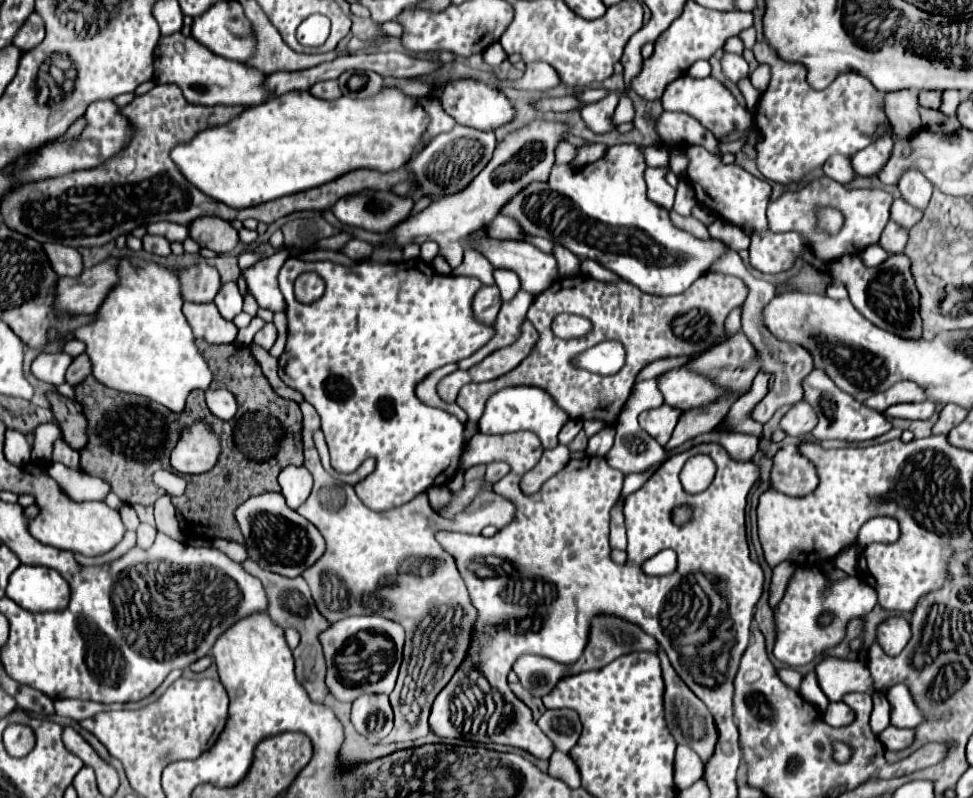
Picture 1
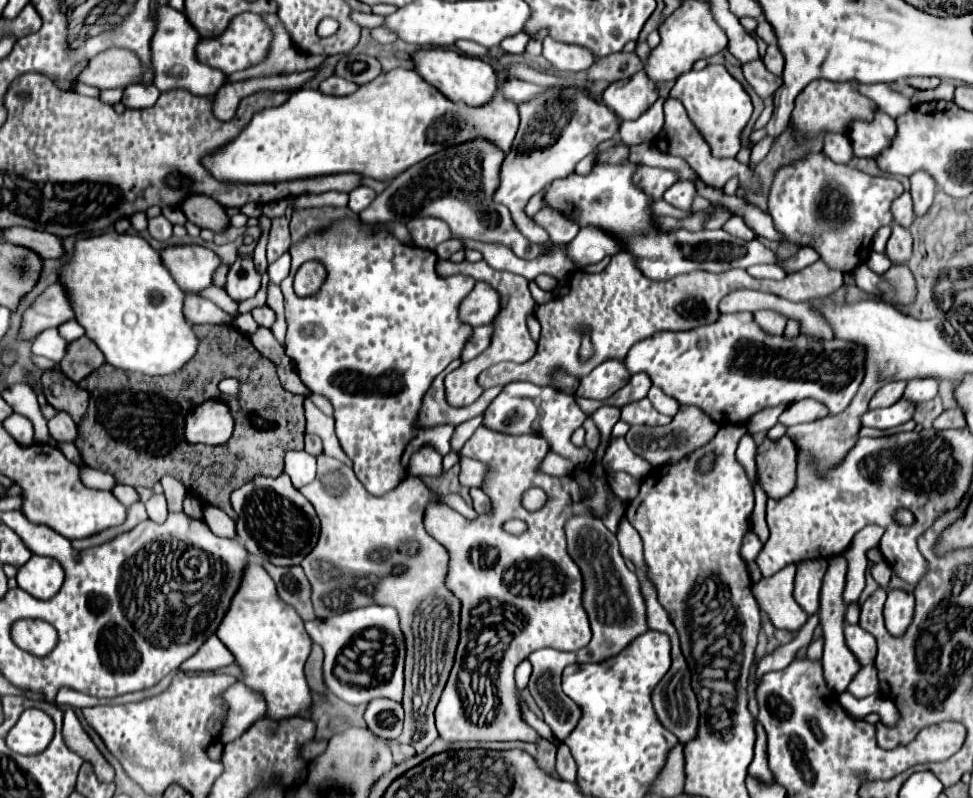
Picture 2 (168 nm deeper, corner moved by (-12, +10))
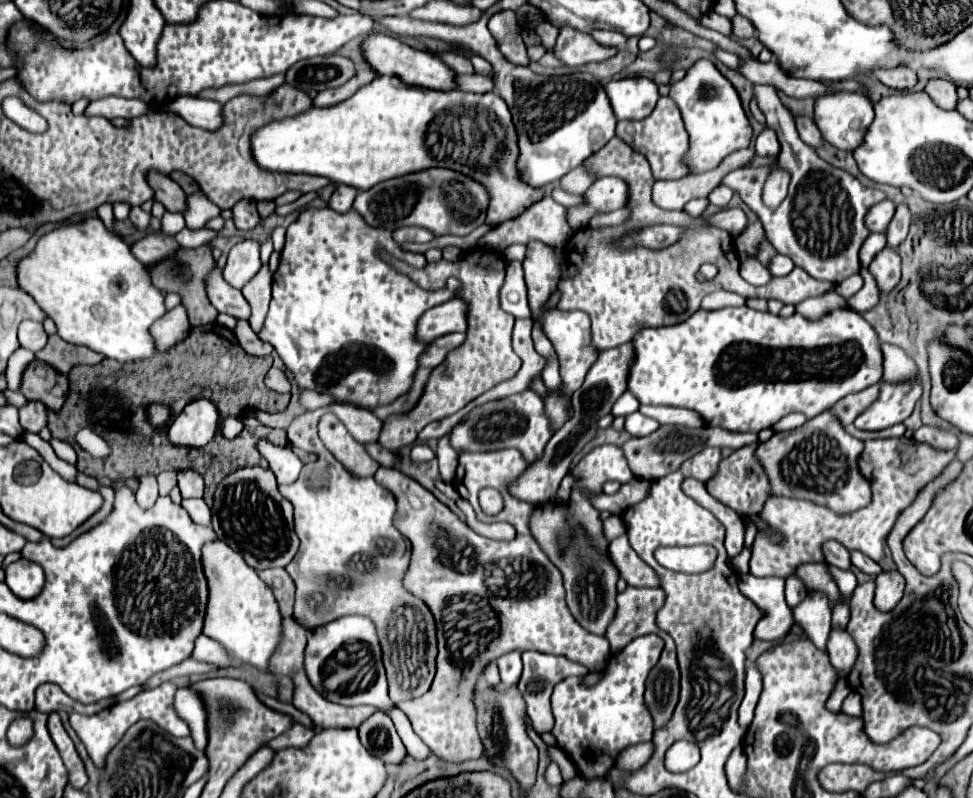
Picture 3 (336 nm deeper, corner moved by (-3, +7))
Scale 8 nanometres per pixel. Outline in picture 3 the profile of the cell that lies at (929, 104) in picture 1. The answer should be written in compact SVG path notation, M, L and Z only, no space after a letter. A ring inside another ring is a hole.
M903 66L899 70L875 70L875 76L893 90L911 90L917 84L917 74Z

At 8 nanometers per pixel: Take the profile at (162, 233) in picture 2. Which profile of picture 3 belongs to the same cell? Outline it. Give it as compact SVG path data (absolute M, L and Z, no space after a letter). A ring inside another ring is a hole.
M131 208L129 218L131 218L131 222L135 224L135 228L141 230L141 232L145 232L145 230L151 226L151 214L143 212L141 208Z

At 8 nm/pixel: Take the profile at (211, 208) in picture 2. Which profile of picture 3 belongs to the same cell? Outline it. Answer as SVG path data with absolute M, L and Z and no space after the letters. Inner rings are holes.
M151 172L147 176L151 188L155 190L155 200L161 202L165 206L165 210L169 212L179 212L183 214L187 210L187 194L183 192L183 188L173 182L169 176L163 176L159 172Z

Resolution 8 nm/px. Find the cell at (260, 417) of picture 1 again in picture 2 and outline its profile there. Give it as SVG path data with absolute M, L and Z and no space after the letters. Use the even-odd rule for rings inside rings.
M194 325L196 337L200 339L198 351L184 367L184 371L178 371L176 375L164 375L164 377L148 377L140 373L128 373L114 369L112 365L104 363L96 369L96 373L82 379L78 385L84 387L90 393L90 405L84 415L84 419L78 423L78 437L76 437L76 449L82 455L82 461L94 469L106 471L114 475L118 483L126 483L132 487L152 487L158 483L164 475L172 475L180 479L190 493L198 495L202 505L214 505L226 511L232 517L230 507L230 493L238 489L240 485L248 483L254 475L270 475L278 477L284 471L284 453L290 449L304 449L304 397L284 391L284 387L278 381L276 367L270 359L260 355L248 337L240 335L232 325ZM224 377L234 377L240 381L240 393L236 397L224 399L226 405L232 409L232 417L236 421L232 439L218 447L208 445L190 445L184 441L184 415L190 413L198 403L204 403L208 399L222 399L222 393L218 391L218 383ZM184 379L190 379L190 387L184 387ZM186 393L186 399L184 395ZM256 417L262 417L268 425L256 425ZM270 427L270 429L266 429Z

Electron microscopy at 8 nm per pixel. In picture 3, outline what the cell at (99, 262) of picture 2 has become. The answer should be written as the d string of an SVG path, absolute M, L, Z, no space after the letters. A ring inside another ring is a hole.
M87 218L83 224L59 226L41 236L35 252L19 262L17 274L19 286L31 294L43 310L47 310L49 318L57 324L57 334L65 342L87 346L121 364L149 360L157 354L157 344L149 328L167 312L165 294L153 286L149 268L131 254L129 244L121 236L111 234L99 218Z

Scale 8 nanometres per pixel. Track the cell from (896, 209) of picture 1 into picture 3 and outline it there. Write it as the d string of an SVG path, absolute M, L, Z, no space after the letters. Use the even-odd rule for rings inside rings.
M883 200L883 202L875 204L875 208L871 208L867 212L867 218L865 218L867 228L871 232L885 232L893 214L895 214L895 204L891 200Z

